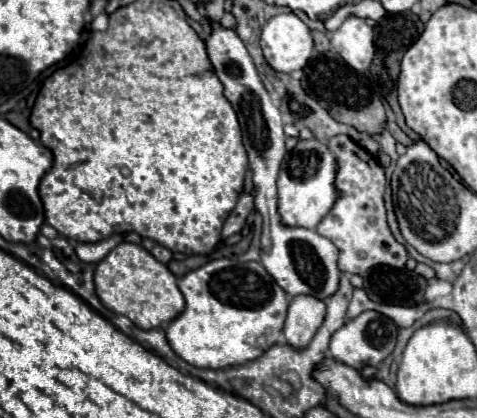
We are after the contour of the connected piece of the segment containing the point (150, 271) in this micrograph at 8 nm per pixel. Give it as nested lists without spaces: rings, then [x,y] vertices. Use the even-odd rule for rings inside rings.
[[[123,242],[115,246],[95,270],[95,290],[99,300],[115,314],[127,316],[137,328],[151,330],[159,328],[185,310],[185,298],[177,288],[177,278],[169,268],[155,260],[145,248]]]

